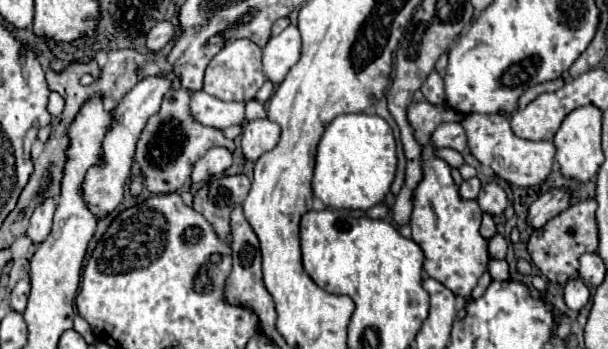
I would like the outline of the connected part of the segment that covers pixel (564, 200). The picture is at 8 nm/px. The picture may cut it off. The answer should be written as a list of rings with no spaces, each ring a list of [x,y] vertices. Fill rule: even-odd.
[[[552,188],[546,194],[542,194],[528,210],[528,224],[532,228],[540,228],[544,226],[550,218],[554,218],[556,214],[560,214],[562,210],[566,210],[570,206],[572,200],[572,192],[564,190],[564,188]]]

